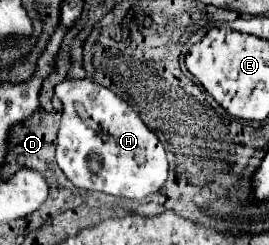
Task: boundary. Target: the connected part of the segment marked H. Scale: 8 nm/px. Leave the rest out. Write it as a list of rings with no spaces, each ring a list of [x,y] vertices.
[[[64,79],[54,91],[64,103],[56,161],[72,185],[128,199],[144,199],[164,185],[170,167],[164,143],[126,101],[88,79]]]

